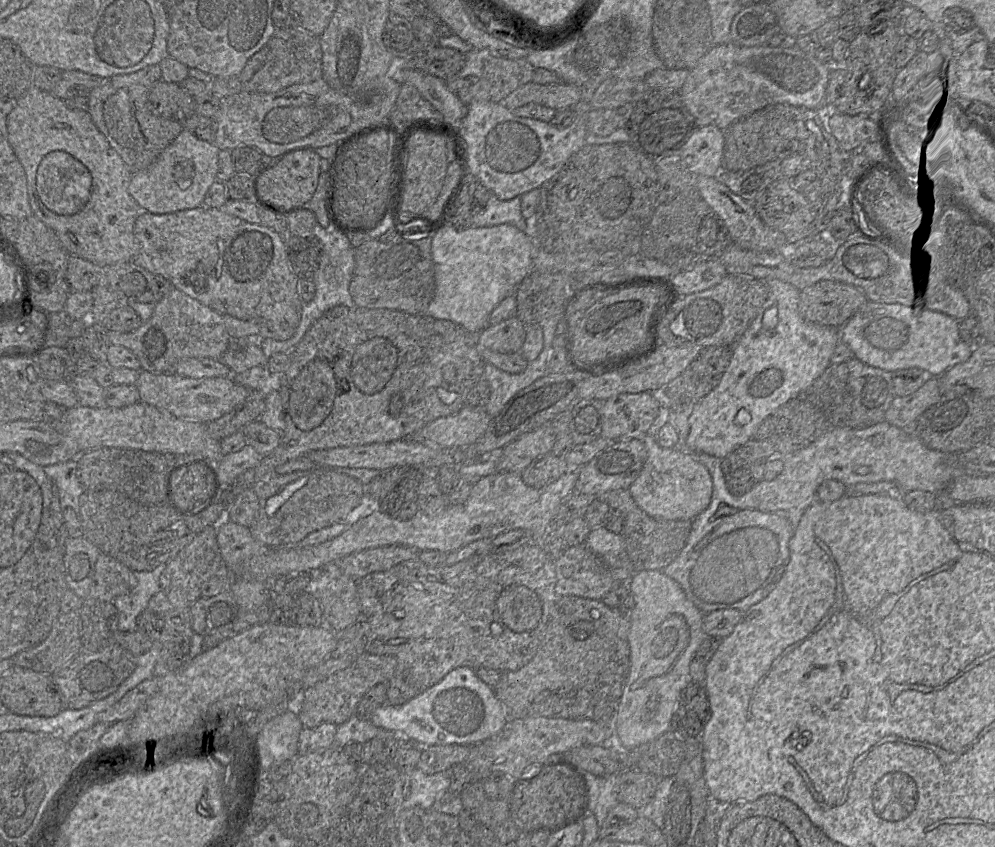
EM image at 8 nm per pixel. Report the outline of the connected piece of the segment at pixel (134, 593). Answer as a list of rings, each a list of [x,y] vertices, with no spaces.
[[[160,564],[152,571],[133,572],[136,586],[128,594],[118,596],[111,602],[118,611],[117,631],[136,631],[138,616],[146,610],[149,600],[161,591],[159,579],[165,569],[166,564]]]

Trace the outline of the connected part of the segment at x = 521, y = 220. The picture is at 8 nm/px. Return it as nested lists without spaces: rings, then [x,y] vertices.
[[[491,193],[485,210],[473,218],[471,227],[510,224],[527,232],[527,219],[522,215],[520,200],[521,196],[510,200],[500,200],[494,193]]]

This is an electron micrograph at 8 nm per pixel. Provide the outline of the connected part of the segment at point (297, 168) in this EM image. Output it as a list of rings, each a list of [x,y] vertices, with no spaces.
[[[299,150],[288,155],[274,166],[269,166],[257,179],[257,191],[262,200],[280,208],[304,206],[313,197],[321,173],[321,157],[313,150]]]

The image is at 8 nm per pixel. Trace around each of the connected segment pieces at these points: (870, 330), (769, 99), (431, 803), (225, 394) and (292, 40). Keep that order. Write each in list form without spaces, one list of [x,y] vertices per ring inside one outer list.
[[[868,300],[840,329],[840,340],[851,348],[855,358],[869,366],[888,372],[920,368],[932,377],[939,377],[952,367],[966,362],[974,349],[961,338],[958,320],[916,300],[892,303]]]
[[[728,42],[712,46],[689,70],[679,93],[697,126],[713,125],[723,131],[731,124],[774,104],[789,104],[811,109],[823,108],[832,66],[832,64],[824,64],[818,61],[814,54],[807,54],[797,46],[788,48],[771,47],[769,45],[742,47]]]
[[[417,767],[411,771],[411,792],[401,809],[419,807],[424,810],[439,806],[439,798],[449,788],[452,780],[445,771],[425,774]]]
[[[140,370],[135,383],[140,401],[170,412],[172,415],[201,423],[214,421],[240,405],[251,393],[233,377],[191,378],[177,374]]]
[[[287,26],[277,28],[266,43],[267,59],[243,90],[254,93],[274,93],[295,84],[310,83],[322,79],[322,49],[319,36],[304,28]]]

